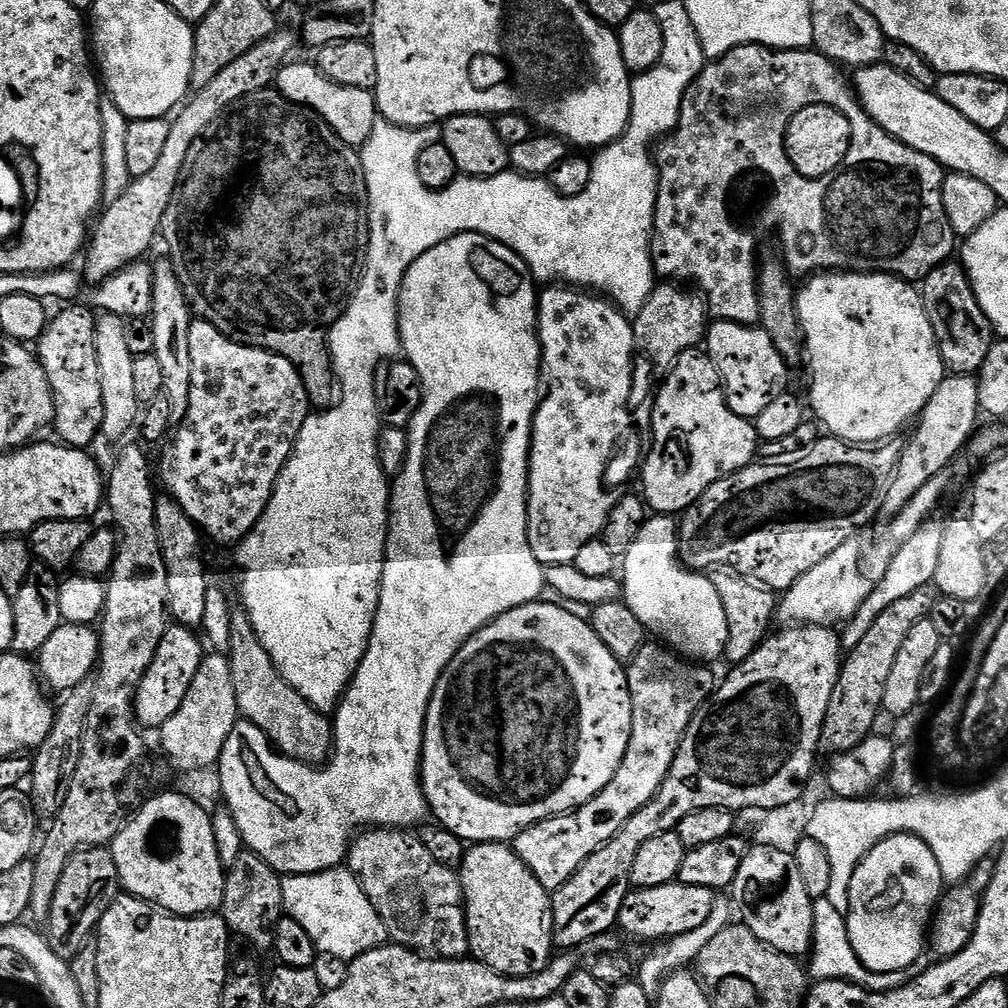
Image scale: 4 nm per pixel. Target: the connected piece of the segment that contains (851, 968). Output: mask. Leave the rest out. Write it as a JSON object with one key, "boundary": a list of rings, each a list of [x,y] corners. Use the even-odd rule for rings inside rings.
{"boundary":[[[826,898],[815,901],[812,909],[814,910],[814,930],[812,931],[812,950],[806,964],[806,971],[813,981],[849,980],[850,983],[869,988],[872,992],[889,992],[892,988],[918,978],[918,974],[924,972],[926,964],[923,959],[916,960],[902,972],[872,972],[860,961],[858,954],[854,954],[848,937],[846,917],[838,914],[838,910],[834,910],[834,906],[830,906]]]}

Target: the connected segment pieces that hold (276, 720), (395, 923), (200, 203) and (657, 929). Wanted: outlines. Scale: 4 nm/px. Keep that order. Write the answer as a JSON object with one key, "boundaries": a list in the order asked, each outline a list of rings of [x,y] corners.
{"boundaries":[[[[240,606],[232,609],[230,650],[226,655],[230,662],[230,674],[234,678],[234,698],[238,698],[241,717],[262,730],[279,755],[297,760],[300,764],[323,765],[331,757],[334,747],[333,721],[310,706],[310,702],[306,702],[298,690],[284,681],[270,654],[262,646],[247,612]]],[[[394,828],[365,831],[353,839],[346,867],[358,878],[366,898],[370,898],[370,906],[378,910],[391,943],[442,960],[469,955],[459,875],[434,862],[419,835]]],[[[265,90],[244,96],[231,104],[200,135],[198,142],[190,146],[190,154],[186,154],[186,166],[182,166],[174,198],[170,198],[170,206],[166,210],[166,218],[162,218],[160,231],[162,244],[164,240],[165,246],[168,247],[167,259],[171,260],[178,274],[178,282],[182,286],[189,307],[199,319],[214,326],[223,336],[234,342],[251,348],[261,348],[286,358],[286,362],[290,362],[298,370],[302,386],[306,386],[309,405],[313,409],[325,412],[338,406],[342,390],[340,379],[332,365],[332,355],[328,352],[328,333],[336,325],[341,314],[347,310],[353,294],[356,293],[356,287],[360,284],[364,262],[368,259],[368,187],[360,152],[355,147],[347,145],[315,109],[288,101],[276,90]]],[[[679,882],[653,888],[637,888],[629,891],[628,897],[622,902],[616,923],[625,937],[628,935],[636,940],[652,940],[651,942],[672,940],[678,934],[687,934],[702,926],[702,922],[710,918],[710,910],[714,910],[717,899],[717,893],[713,889],[706,886],[686,886]]]]}

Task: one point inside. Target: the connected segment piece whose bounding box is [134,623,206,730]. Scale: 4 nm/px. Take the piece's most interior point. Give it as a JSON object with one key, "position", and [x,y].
{"position":[167,680]}

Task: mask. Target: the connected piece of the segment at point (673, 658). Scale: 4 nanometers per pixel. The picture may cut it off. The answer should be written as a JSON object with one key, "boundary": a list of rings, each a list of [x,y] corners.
{"boundary":[[[656,642],[645,643],[644,647],[634,654],[634,658],[627,661],[628,689],[630,690],[630,702],[632,703],[632,725],[630,726],[630,742],[626,746],[626,754],[610,782],[593,800],[587,802],[575,812],[566,812],[562,816],[552,816],[549,820],[543,820],[540,824],[531,824],[529,828],[519,832],[514,841],[516,856],[530,866],[530,874],[542,882],[542,886],[550,894],[558,891],[571,876],[590,858],[590,854],[597,852],[662,786],[670,766],[680,749],[682,738],[690,726],[696,711],[703,706],[718,687],[717,677],[712,677],[713,669],[703,664],[697,664],[685,657],[676,655],[667,647]]]}

